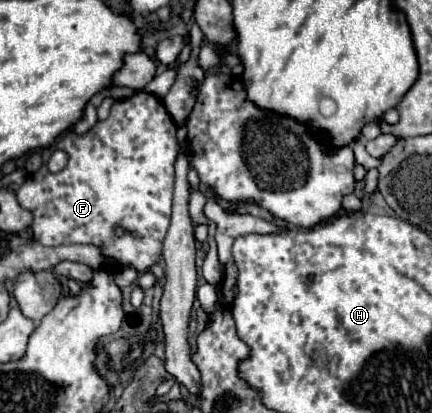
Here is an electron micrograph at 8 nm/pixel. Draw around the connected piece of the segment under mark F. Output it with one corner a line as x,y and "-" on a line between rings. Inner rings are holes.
138,91
126,99
118,99
114,105
112,105
112,111
110,111
110,117
104,119
104,121
98,121
90,131
86,131
84,135
76,135
76,133
64,133
54,145
50,145
48,149
44,149
44,163
42,167
28,175
26,181
20,185
18,189
18,203
24,207
24,209
30,209
32,215
34,215
34,221
32,221
32,235
36,241
40,241
42,245
62,245
62,243
88,243
88,245
96,245
102,255
106,259
114,259
114,263
122,265
122,267
132,267
136,269
138,273
146,273
154,263
160,263
162,261
162,241
164,241
164,235
168,231
168,225
170,225
170,211
172,211
172,185
174,185
174,161
176,161
176,155
178,155
178,141
176,141
176,123
174,119
168,115
166,107
162,105
162,101
150,93
144,93
144,91
-
54,149
62,149
68,153
68,165
66,169
62,169
60,173
50,173
46,167
48,167
48,157
-
116,225
122,225
122,229
126,231
124,235
116,235
114,233
114,227

